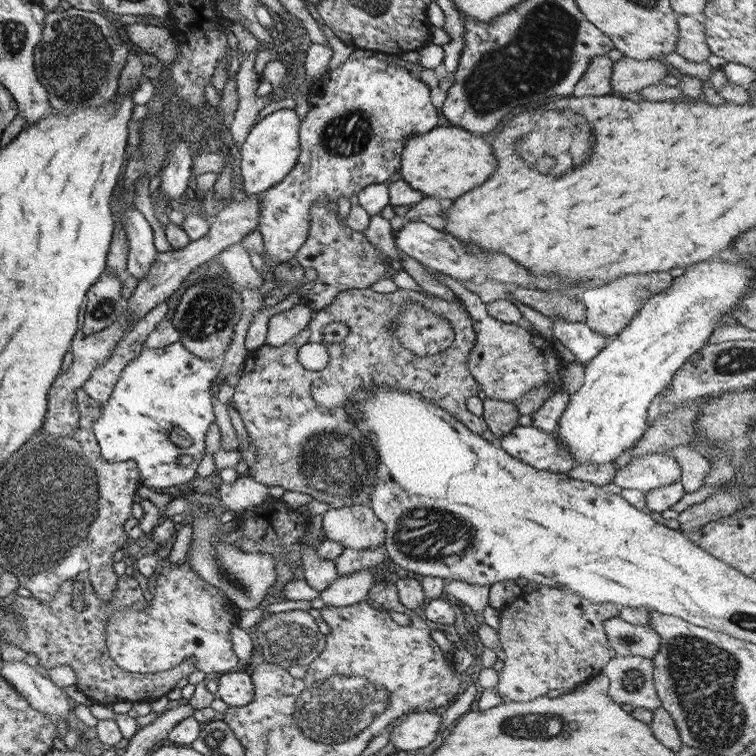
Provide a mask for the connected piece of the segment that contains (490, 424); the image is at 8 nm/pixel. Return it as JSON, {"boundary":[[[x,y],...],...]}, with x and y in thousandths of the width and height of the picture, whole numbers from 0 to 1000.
{"boundary":[[[643,525],[640,532],[640,550],[644,566],[655,575],[655,585],[659,579],[667,578],[685,562],[689,552],[685,545],[684,532],[665,532],[664,529],[651,529]]]}

